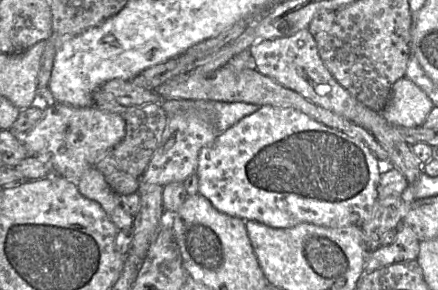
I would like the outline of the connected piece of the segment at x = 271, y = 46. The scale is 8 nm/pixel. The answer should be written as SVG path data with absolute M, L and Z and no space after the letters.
M309 29L278 39L264 39L255 42L248 49L254 58L255 68L271 77L284 87L301 94L311 102L324 107L359 125L370 121L388 123L380 112L374 111L357 101L341 86L328 71L320 58L315 36Z

